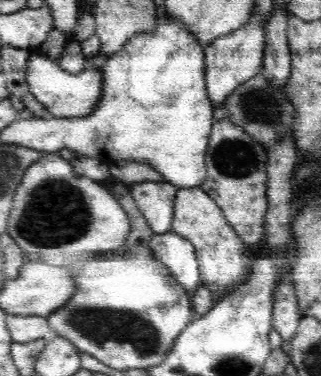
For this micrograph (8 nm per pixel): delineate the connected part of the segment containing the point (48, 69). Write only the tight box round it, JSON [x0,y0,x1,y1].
[26,52,103,118]

